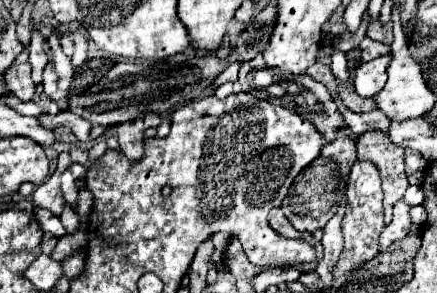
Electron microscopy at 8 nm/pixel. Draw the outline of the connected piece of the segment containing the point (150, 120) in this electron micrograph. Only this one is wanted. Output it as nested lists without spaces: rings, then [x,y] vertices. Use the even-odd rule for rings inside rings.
[[[148,113],[142,119],[136,119],[132,123],[122,123],[116,125],[116,135],[118,135],[118,143],[122,147],[122,153],[130,159],[130,161],[140,161],[144,157],[144,131],[148,127],[158,127],[162,123],[160,115]]]

